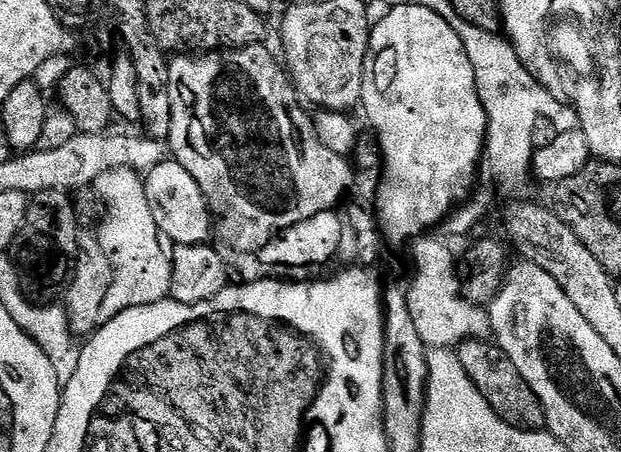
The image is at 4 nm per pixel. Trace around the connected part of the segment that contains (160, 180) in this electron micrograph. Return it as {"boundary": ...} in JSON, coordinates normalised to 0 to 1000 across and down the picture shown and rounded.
{"boundary":[[[266,354],[235,383],[235,440],[258,520],[280,542],[329,542],[341,520],[343,485],[317,398],[288,358]]]}

